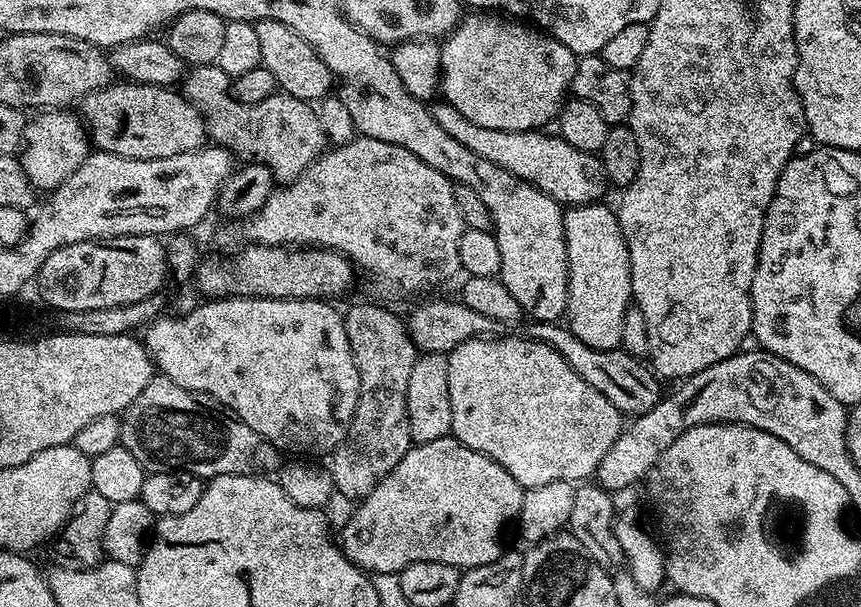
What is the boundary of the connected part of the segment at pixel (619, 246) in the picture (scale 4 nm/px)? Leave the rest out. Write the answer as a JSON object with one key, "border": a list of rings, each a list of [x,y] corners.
{"border":[[[604,202],[569,207],[564,212],[564,237],[568,255],[566,327],[574,334],[574,338],[586,342],[586,346],[594,346],[594,350],[618,348],[622,338],[622,318],[626,318],[626,310],[633,303],[633,298],[628,243],[624,240],[617,213],[613,209],[611,212]]]}

